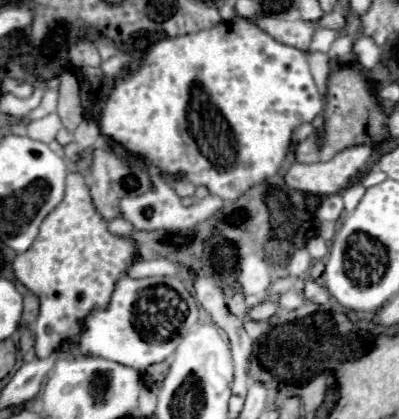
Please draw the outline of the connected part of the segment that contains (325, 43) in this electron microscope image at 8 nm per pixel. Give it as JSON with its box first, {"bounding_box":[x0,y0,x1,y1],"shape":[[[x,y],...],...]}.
{"bounding_box":[312,29,340,51],"shape":[[[322,29],[322,31],[326,31],[326,33],[316,33],[314,35],[314,41],[312,41],[312,49],[314,51],[326,51],[326,49],[330,49],[330,43],[340,33],[340,29]]]}

